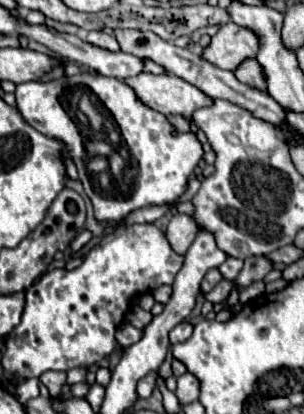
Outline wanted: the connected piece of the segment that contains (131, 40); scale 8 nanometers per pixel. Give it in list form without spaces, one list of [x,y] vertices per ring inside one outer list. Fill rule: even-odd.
[[[121,28],[121,30],[115,30],[115,38],[121,46],[123,52],[127,54],[133,54],[137,58],[151,58],[153,62],[157,62],[159,66],[163,66],[169,74],[175,74],[183,80],[187,80],[189,84],[197,86],[199,90],[203,90],[205,94],[209,94],[211,98],[221,98],[221,100],[227,100],[235,106],[241,106],[245,110],[249,110],[253,116],[261,118],[261,120],[267,120],[271,124],[277,124],[279,128],[283,126],[283,118],[285,118],[285,110],[267,94],[267,92],[261,92],[257,88],[249,88],[247,84],[239,82],[235,78],[233,72],[227,72],[227,70],[221,70],[209,62],[205,62],[203,58],[199,58],[199,54],[191,48],[179,48],[171,42],[165,42],[163,38],[157,38],[157,34],[153,32],[143,32],[143,30],[131,30],[131,28]]]

